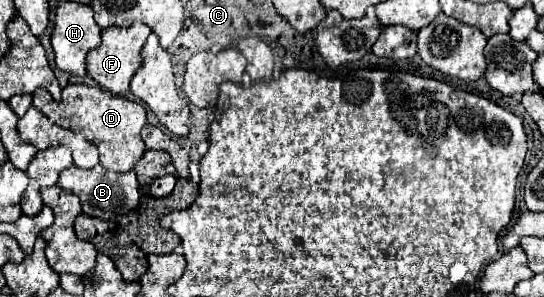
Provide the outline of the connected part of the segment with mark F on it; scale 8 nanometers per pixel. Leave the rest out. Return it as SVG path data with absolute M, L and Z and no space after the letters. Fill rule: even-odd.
M134 22L132 26L128 28L120 28L120 26L112 26L112 28L106 28L102 30L102 44L94 50L90 50L88 54L88 62L86 62L86 68L88 68L88 76L92 80L96 80L100 86L106 86L110 92L114 94L126 94L128 88L130 88L130 80L134 76L134 72L140 68L140 50L146 42L146 38L150 36L150 28L146 24L140 24L140 22Z

